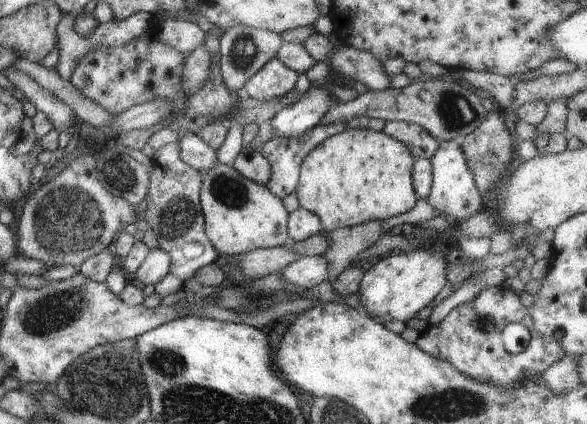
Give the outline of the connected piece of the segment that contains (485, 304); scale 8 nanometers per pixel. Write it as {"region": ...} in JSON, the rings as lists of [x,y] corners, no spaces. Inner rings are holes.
{"region":[[[487,285],[471,300],[452,308],[440,322],[428,324],[418,333],[414,344],[419,350],[449,362],[453,368],[457,368],[457,372],[463,372],[473,380],[485,380],[485,384],[509,390],[521,384],[521,380],[531,380],[535,375],[539,375],[565,353],[557,343],[543,340],[533,330],[525,309],[519,303],[518,294],[515,292],[502,285]],[[509,322],[523,323],[530,332],[531,338],[525,350],[517,354],[508,353],[502,345],[500,332]]]}

